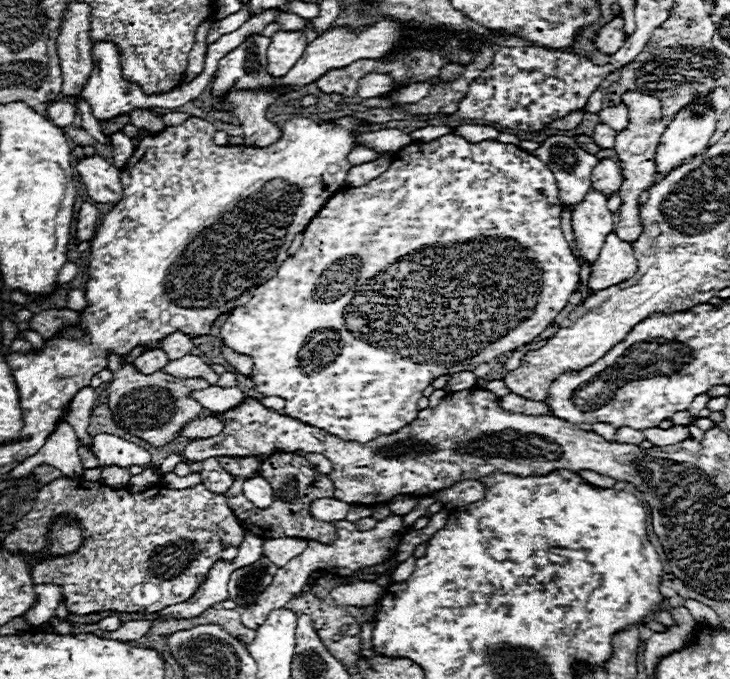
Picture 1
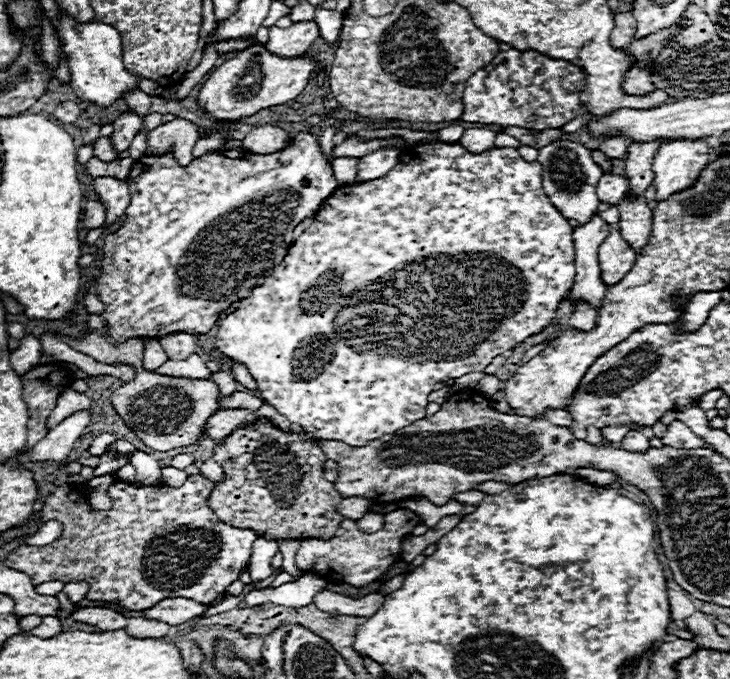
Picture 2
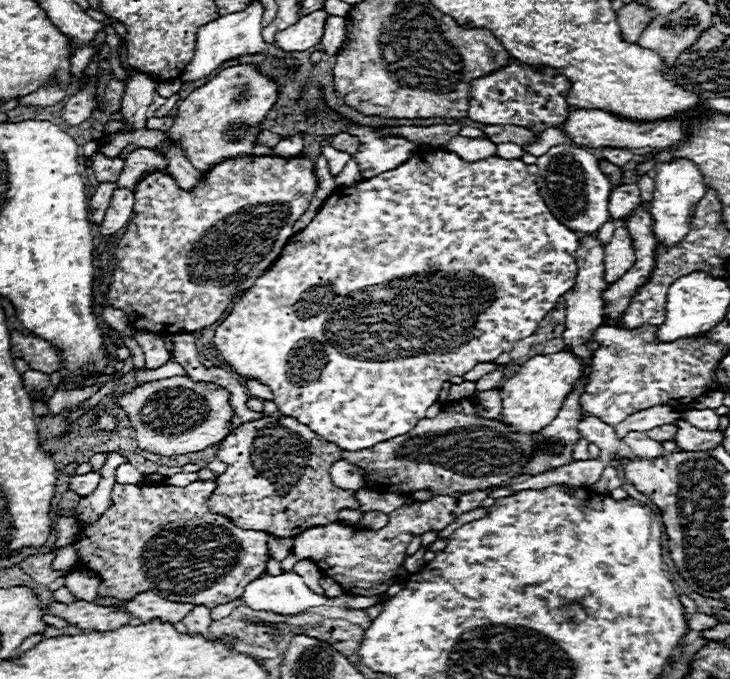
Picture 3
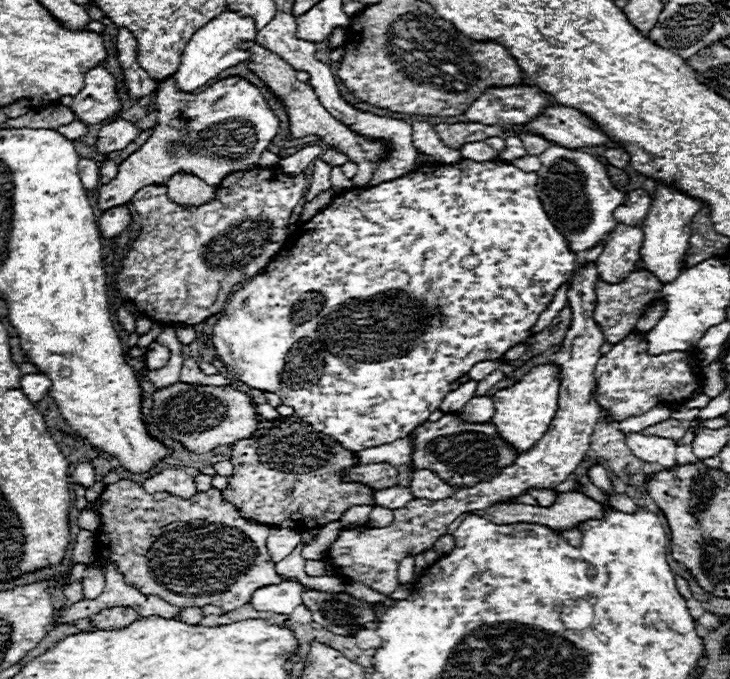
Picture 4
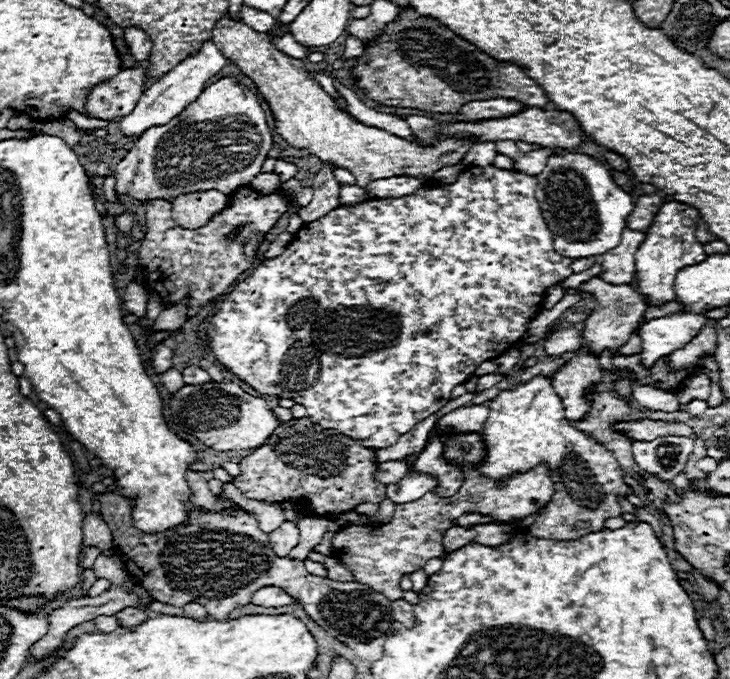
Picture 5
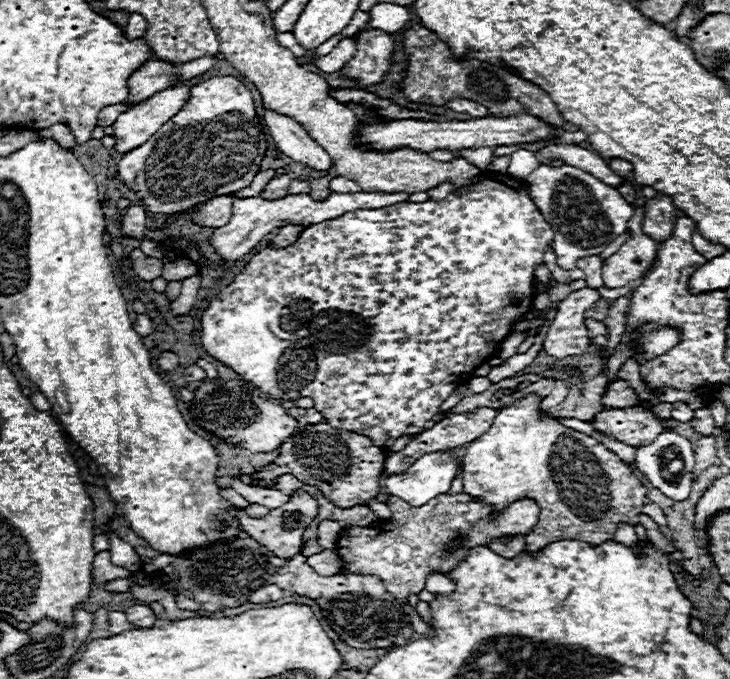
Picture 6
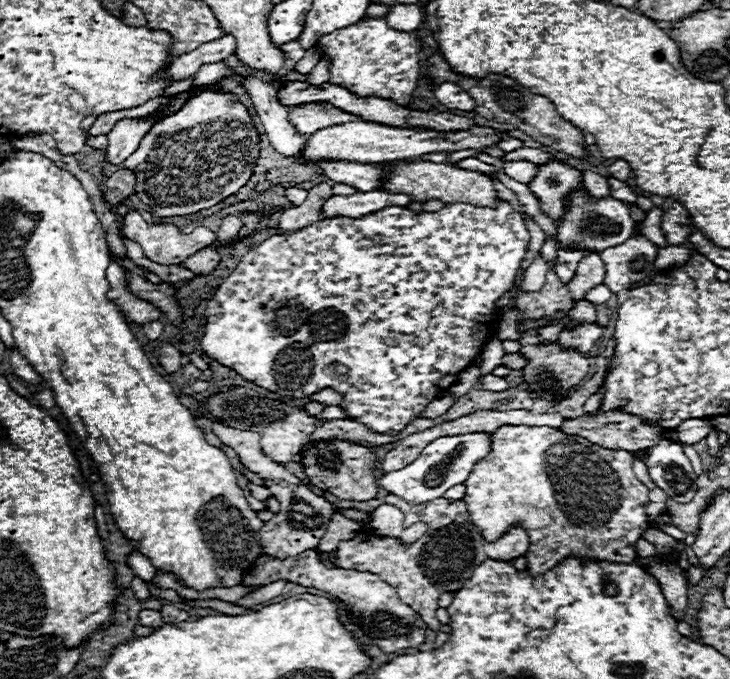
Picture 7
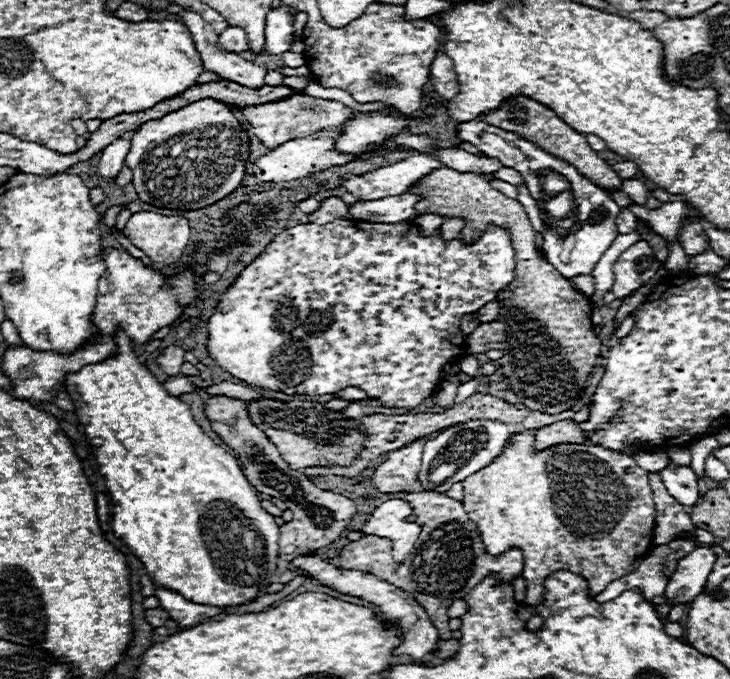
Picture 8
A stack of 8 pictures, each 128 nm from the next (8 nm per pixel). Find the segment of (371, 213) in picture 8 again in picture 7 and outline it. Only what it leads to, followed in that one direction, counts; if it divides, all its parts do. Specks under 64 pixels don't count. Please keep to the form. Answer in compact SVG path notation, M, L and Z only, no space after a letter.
M356 192L352 196L332 196L324 204L324 216L366 216L370 212L378 212L382 208L400 206L408 208L412 198L408 194L392 194L392 192Z

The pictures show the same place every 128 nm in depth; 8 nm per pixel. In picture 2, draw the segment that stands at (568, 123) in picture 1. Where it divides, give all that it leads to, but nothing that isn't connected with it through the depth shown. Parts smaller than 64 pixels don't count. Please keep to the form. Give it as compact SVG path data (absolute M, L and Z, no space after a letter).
M510 126L500 130L508 136L514 136L516 140L520 140L522 146L532 146L532 148L542 148L554 140L560 138L560 130L542 130L542 132L536 132L536 130L526 130L526 128Z

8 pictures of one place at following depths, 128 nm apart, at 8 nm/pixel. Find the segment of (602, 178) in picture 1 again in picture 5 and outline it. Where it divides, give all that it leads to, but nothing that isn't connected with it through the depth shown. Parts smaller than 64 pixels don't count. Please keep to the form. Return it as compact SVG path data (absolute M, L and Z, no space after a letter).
M660 192L640 196L640 198L636 200L636 208L632 210L632 216L628 216L628 228L646 232L646 230L652 226L654 216L656 216L656 212L660 210L660 206L662 206L664 202L666 202L666 198L664 198L664 194L660 194Z

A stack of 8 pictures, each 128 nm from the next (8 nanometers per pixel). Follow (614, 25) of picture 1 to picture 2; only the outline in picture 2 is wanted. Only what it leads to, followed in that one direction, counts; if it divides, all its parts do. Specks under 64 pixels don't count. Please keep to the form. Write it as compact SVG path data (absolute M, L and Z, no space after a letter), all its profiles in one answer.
M620 12L616 14L616 20L614 20L616 28L612 30L612 46L614 48L628 48L634 34L636 34L636 18L632 12Z

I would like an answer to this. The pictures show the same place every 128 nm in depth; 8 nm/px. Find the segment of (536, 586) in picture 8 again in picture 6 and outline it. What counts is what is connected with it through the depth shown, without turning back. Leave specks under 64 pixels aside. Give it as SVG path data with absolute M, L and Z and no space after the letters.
M526 396L524 400L498 410L492 428L466 448L462 474L464 492L474 500L492 504L494 516L502 514L504 508L508 508L508 504L512 504L514 500L532 498L540 506L540 514L536 528L526 538L528 554L536 554L558 540L580 540L592 546L598 546L602 542L614 542L614 534L620 524L638 524L638 516L642 514L642 506L646 504L646 488L634 476L630 466L624 464L604 444L566 426L538 420L538 408L540 398Z

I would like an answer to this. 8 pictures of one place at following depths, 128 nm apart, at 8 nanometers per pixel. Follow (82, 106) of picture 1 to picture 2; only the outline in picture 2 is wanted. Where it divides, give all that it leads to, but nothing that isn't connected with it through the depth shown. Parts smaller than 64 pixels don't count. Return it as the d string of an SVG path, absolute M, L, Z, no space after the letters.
M98 138L96 146L94 146L94 156L104 160L104 162L112 162L118 158L118 154L114 152L114 146L110 142L110 138Z

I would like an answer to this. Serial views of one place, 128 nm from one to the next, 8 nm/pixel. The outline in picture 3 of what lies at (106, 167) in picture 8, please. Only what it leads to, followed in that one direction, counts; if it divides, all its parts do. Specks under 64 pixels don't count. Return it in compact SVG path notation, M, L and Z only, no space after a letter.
M260 2L248 6L242 12L232 12L232 14L224 14L208 24L204 24L198 32L196 32L196 48L194 48L194 56L188 62L188 66L182 70L180 78L182 82L196 82L200 78L206 78L208 74L212 74L222 62L244 56L244 54L268 54L274 58L284 60L294 72L298 70L298 64L294 62L294 58L290 56L290 52L280 50L276 44L268 44L262 40L262 6Z

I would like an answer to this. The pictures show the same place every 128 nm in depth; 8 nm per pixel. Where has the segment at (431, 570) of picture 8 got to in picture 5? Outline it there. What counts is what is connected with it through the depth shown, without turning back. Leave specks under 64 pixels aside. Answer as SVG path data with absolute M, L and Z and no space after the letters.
M538 466L526 474L514 476L508 484L498 486L490 478L468 478L460 490L450 498L440 498L436 494L424 496L412 504L396 504L394 518L388 524L378 526L346 526L334 536L332 554L338 558L356 578L356 582L368 584L376 592L382 592L388 600L400 600L402 576L410 576L422 570L430 558L446 558L448 552L442 546L444 532L456 524L464 514L480 512L498 522L524 520L546 506L554 492L554 484L544 466Z

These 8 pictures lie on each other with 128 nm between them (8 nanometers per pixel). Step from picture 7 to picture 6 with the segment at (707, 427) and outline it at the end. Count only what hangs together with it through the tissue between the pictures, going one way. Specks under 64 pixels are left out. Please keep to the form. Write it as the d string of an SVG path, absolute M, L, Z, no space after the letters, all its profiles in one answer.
M674 402L672 418L674 418L674 420L678 420L680 424L690 424L690 422L694 420L694 412L692 412L684 402Z

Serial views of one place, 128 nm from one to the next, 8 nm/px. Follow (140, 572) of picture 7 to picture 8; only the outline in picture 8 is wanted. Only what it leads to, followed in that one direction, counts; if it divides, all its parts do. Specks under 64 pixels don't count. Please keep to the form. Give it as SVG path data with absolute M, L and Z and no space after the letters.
M156 588L154 592L158 598L160 598L160 608L168 610L170 618L178 622L178 626L184 630L184 628L192 628L216 614L228 614L228 612L236 612L236 608L226 608L226 610L218 610L218 608L212 608L212 606L202 606L202 604L194 604L194 602L188 602L186 598L182 598L180 594L176 592L170 592L166 588Z

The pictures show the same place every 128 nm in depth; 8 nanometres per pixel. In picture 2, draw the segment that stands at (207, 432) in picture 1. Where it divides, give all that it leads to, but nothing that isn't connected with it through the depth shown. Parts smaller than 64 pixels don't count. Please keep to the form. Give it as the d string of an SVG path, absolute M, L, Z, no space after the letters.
M246 408L220 410L220 412L212 414L210 420L208 420L208 424L206 424L206 436L210 436L212 440L222 440L236 426L242 426L246 422L248 414L250 414L250 410L246 410Z

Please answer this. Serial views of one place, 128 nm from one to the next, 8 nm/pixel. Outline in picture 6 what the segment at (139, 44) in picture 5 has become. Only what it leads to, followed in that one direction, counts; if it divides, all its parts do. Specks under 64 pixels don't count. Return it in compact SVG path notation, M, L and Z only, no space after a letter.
M132 14L128 24L126 24L126 36L128 38L140 38L146 34L146 28L148 28L148 22L140 16L140 14Z

